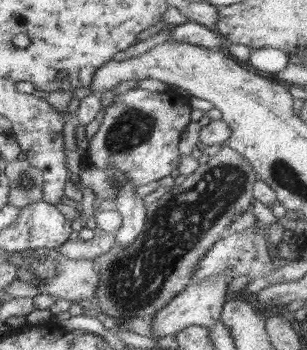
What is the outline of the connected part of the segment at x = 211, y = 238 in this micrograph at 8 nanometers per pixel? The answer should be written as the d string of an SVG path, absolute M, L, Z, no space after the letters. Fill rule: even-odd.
M222 145L220 152L206 165L200 165L192 175L174 190L168 189L160 198L147 207L147 223L138 238L126 248L114 245L106 253L93 259L95 268L100 274L100 283L95 293L95 303L99 313L113 317L117 321L114 330L119 329L123 322L133 317L146 317L162 309L175 295L190 283L194 269L201 257L214 243L228 235L230 223L234 216L245 211L252 211L254 202L253 183L258 179L250 163L242 155L228 146Z

